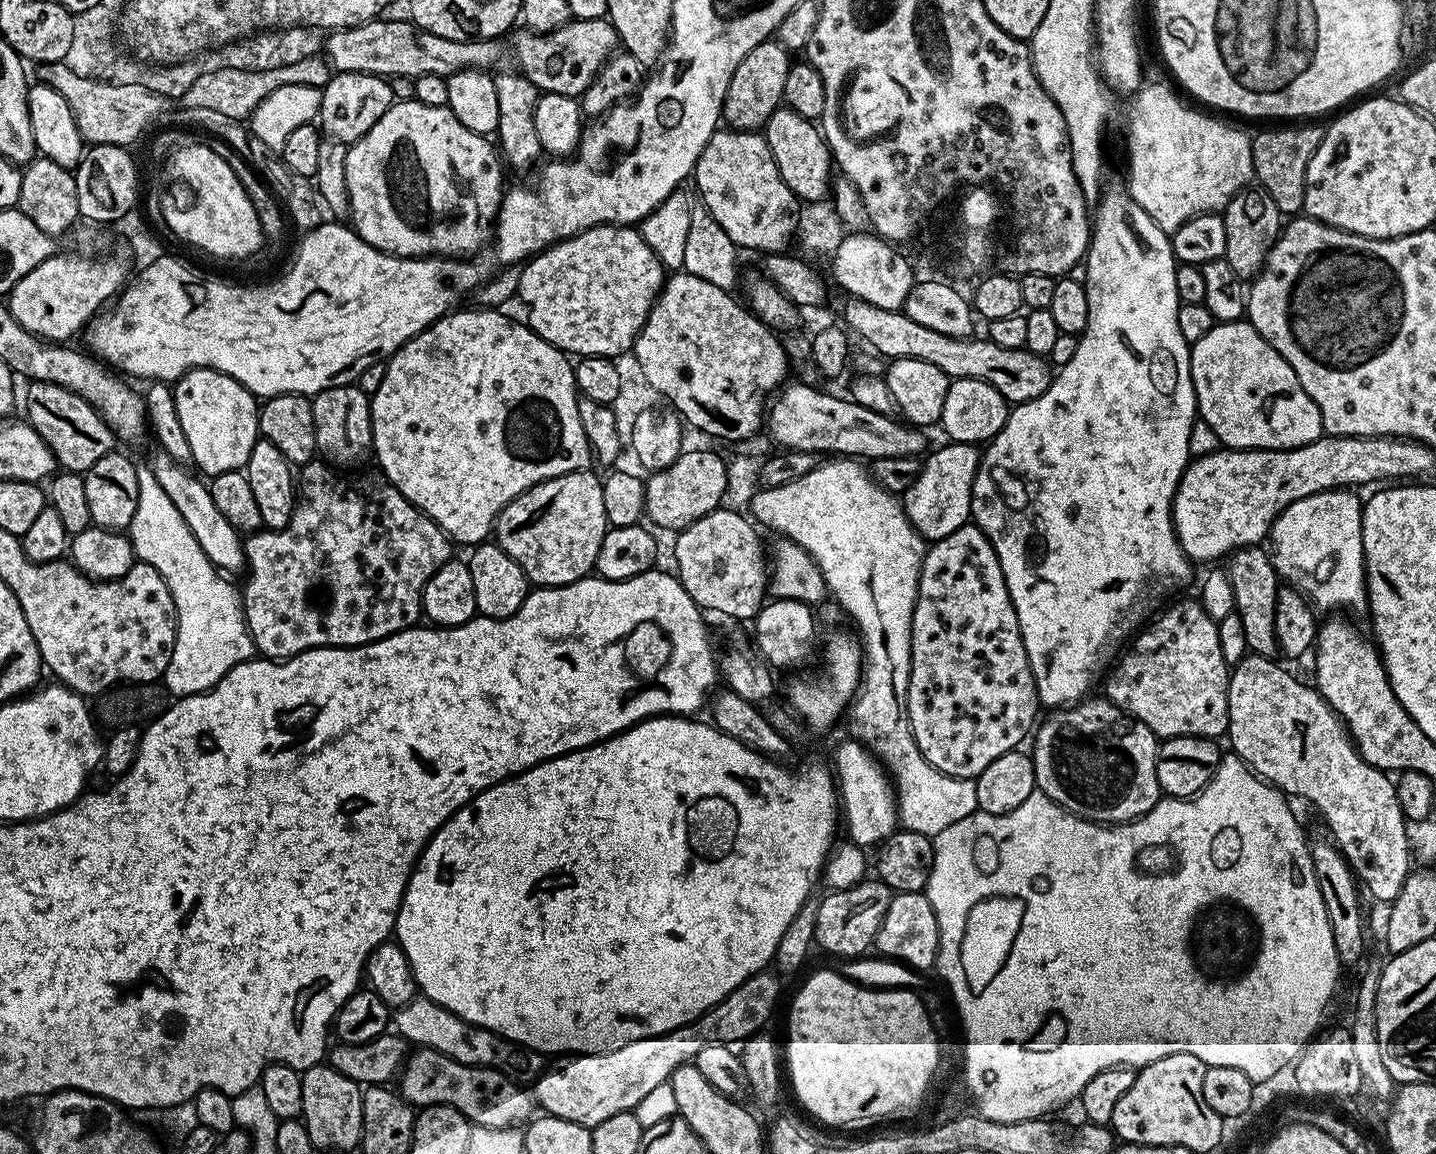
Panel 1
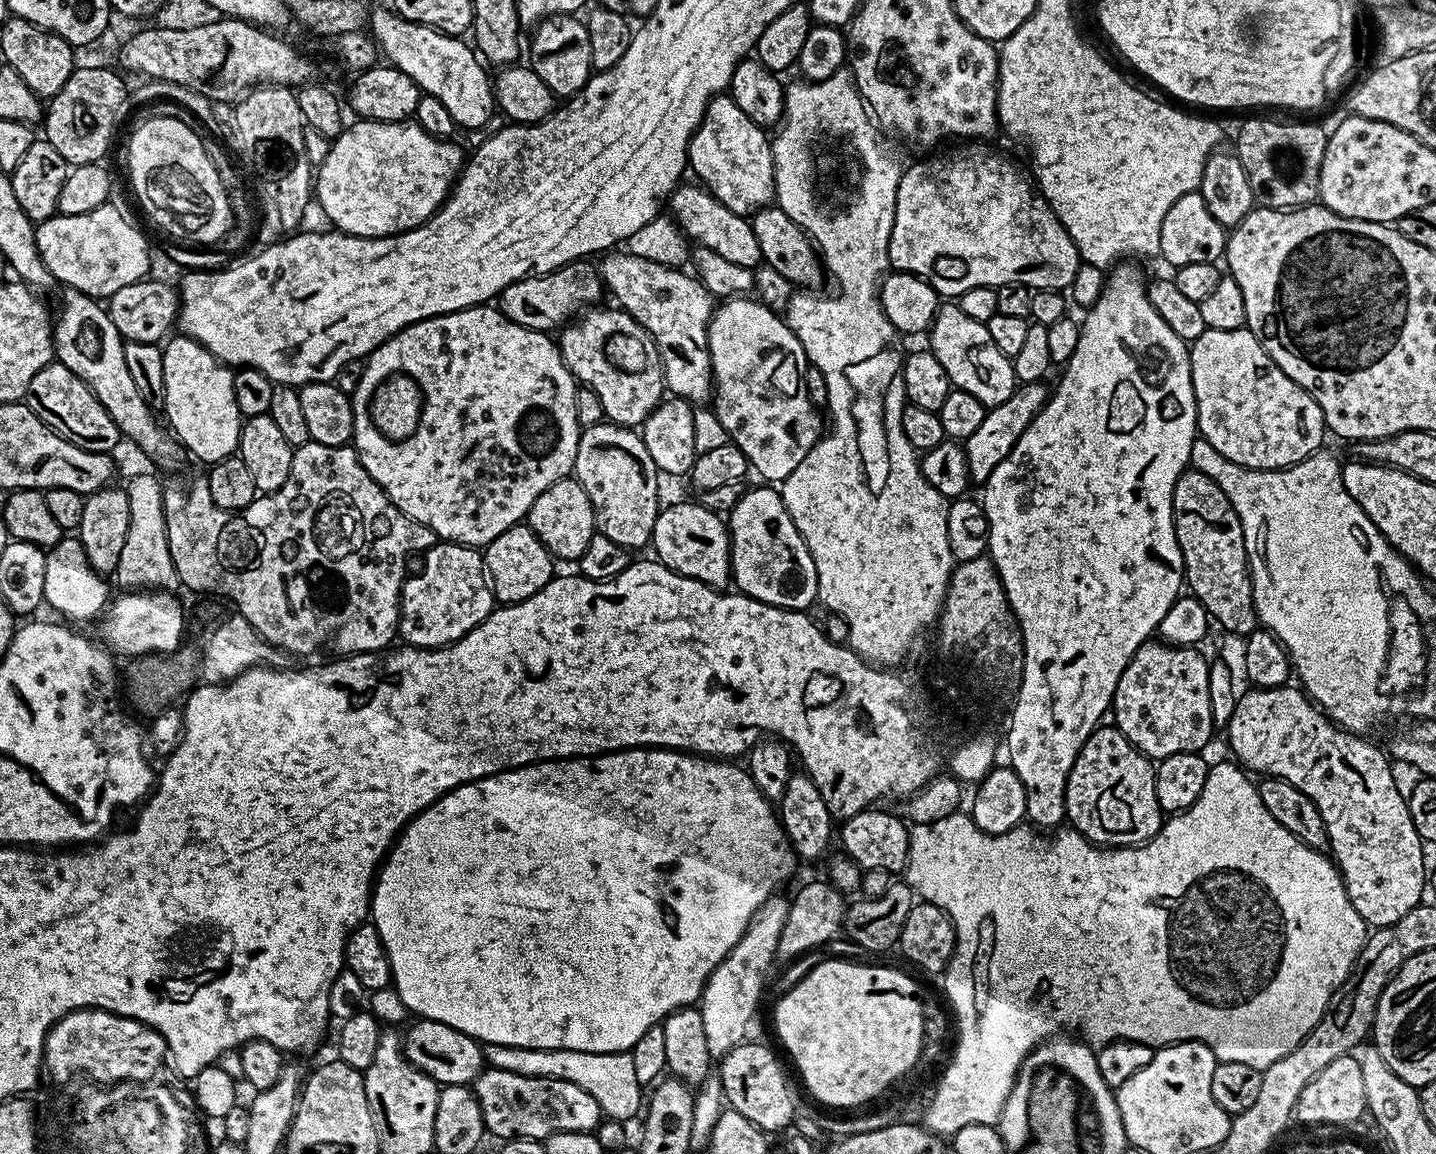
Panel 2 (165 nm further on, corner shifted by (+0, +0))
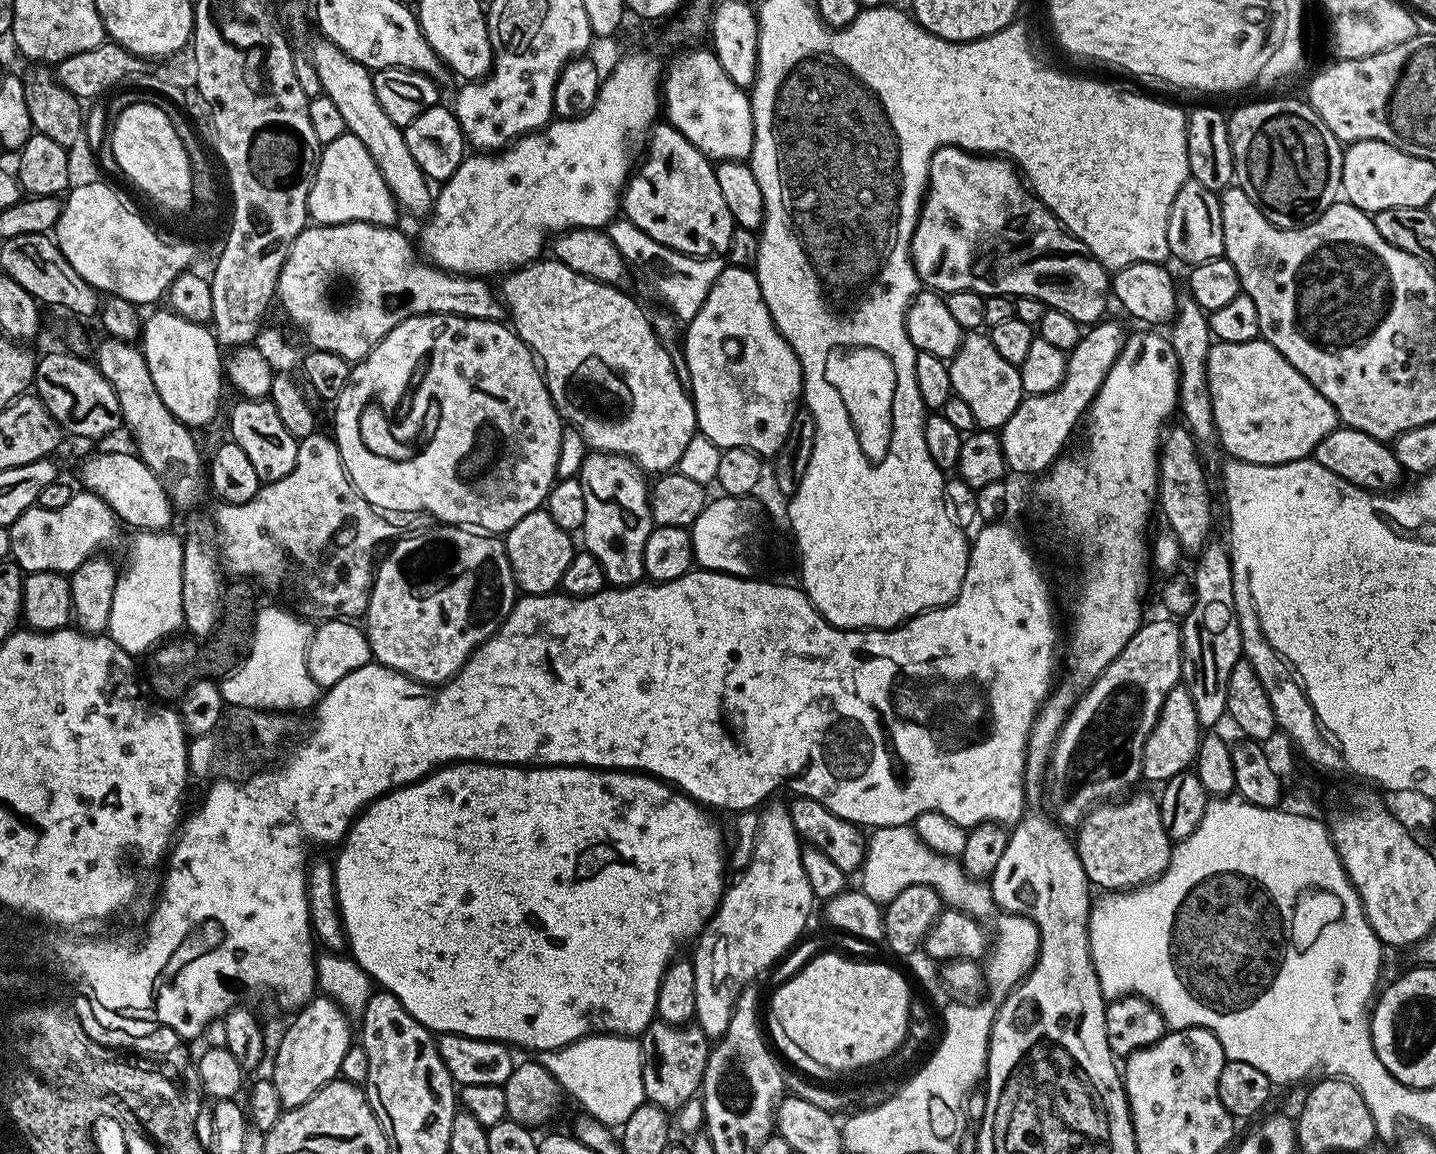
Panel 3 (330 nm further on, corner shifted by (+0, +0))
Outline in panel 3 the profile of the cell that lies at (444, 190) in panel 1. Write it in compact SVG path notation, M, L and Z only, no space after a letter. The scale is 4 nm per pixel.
M345 134L323 145L308 199L308 215L312 224L366 222L392 226L397 223L396 212L396 199L390 194L378 166L374 166L370 150L366 150L358 138Z

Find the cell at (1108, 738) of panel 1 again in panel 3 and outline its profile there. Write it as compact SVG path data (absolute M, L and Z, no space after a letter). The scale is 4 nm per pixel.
M1144 792L1131 796L1124 798L1129 800L1097 804L1075 829L1076 853L1086 870L1089 885L1097 889L1139 888L1160 877L1172 857L1174 844L1162 826L1159 799Z

